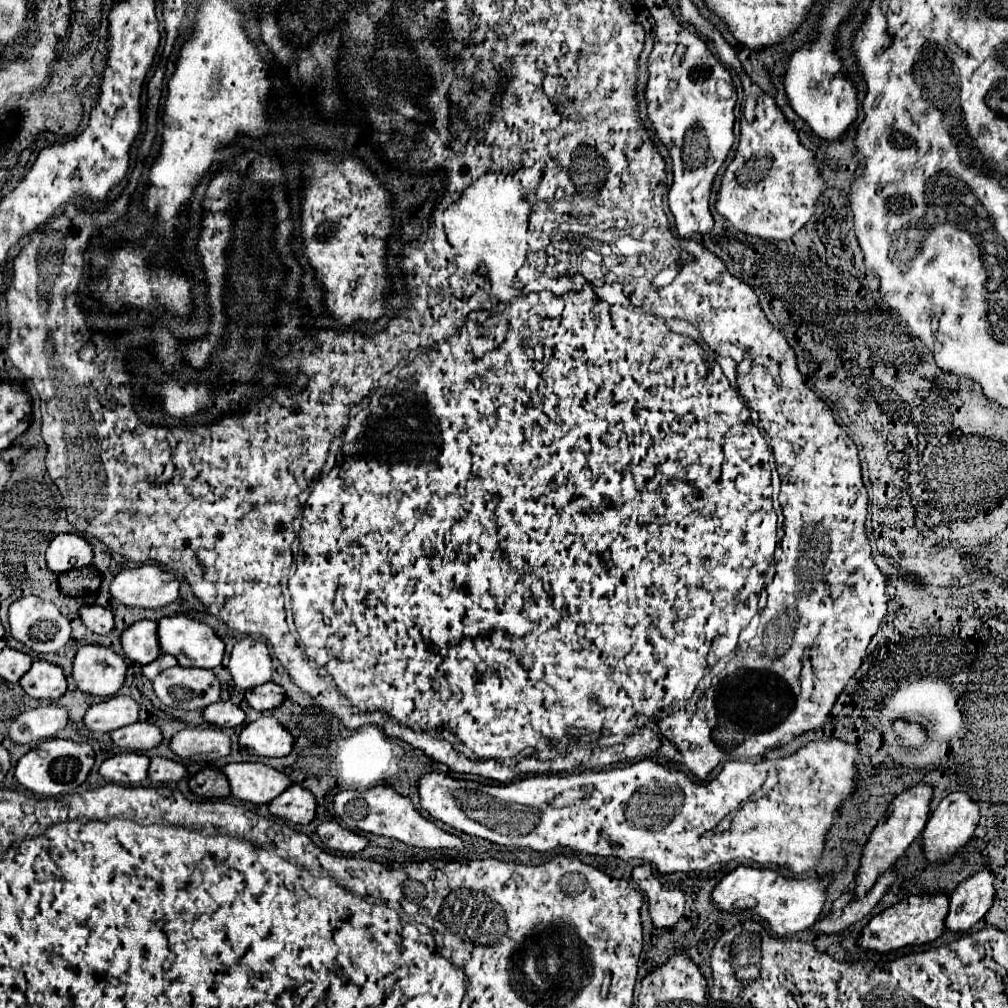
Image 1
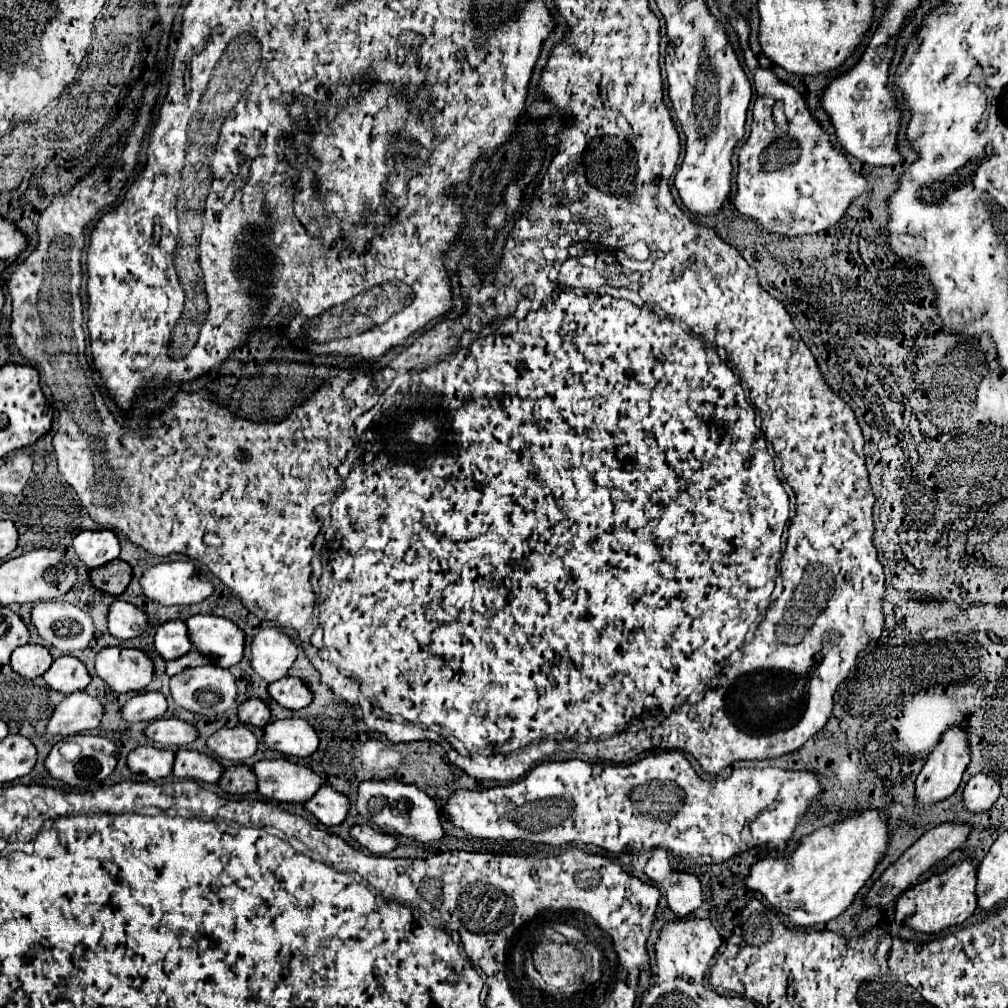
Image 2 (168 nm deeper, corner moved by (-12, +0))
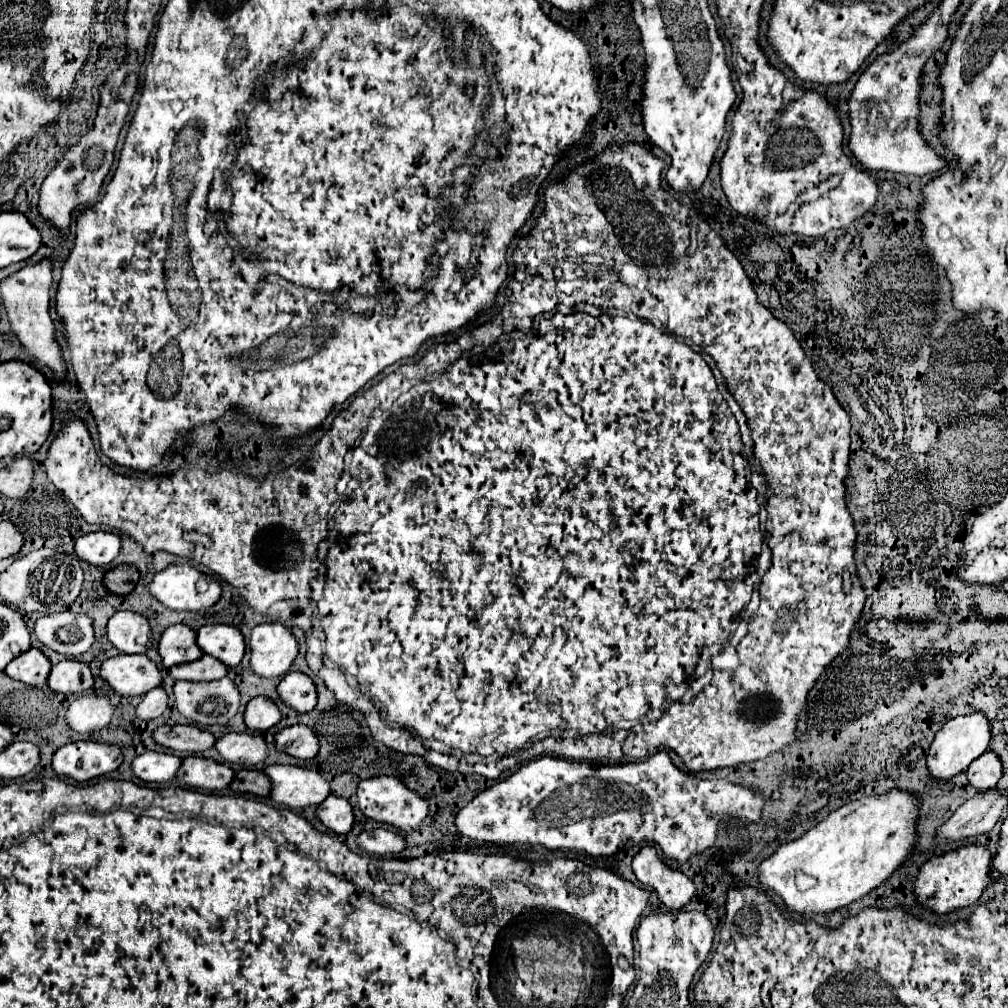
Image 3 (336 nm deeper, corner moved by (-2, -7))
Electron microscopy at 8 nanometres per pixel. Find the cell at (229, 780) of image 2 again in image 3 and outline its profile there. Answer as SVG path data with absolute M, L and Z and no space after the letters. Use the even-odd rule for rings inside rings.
M240 770L230 784L234 794L254 794L254 796L268 796L272 788L270 778L260 770Z

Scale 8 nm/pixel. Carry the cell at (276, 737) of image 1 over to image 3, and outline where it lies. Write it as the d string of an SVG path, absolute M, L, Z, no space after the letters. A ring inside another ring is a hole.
M296 724L290 728L284 728L276 734L276 750L286 752L294 758L308 760L318 754L318 738L308 726Z

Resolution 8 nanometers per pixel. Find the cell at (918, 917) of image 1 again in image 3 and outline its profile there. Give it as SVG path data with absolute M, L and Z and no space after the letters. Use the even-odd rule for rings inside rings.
M966 844L950 850L942 856L928 860L916 880L916 898L920 904L928 906L938 914L946 914L958 908L974 904L986 886L992 884L992 858L994 854L984 844Z

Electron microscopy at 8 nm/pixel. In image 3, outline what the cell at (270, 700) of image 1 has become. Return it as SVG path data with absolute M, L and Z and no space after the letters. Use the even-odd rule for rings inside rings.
M288 672L278 684L280 698L296 712L310 712L316 706L316 686L304 672Z

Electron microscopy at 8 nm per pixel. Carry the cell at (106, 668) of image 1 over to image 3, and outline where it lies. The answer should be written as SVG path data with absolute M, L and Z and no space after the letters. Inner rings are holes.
M118 654L108 658L100 674L122 696L144 696L162 684L160 668L144 654Z

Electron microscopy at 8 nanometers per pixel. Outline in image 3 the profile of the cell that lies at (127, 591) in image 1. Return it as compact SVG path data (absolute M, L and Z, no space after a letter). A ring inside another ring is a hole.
M190 564L168 566L166 570L158 572L150 584L150 592L172 610L204 610L214 606L222 596L222 586L202 574L198 568ZM204 578L208 590L200 594L196 590L196 582Z

